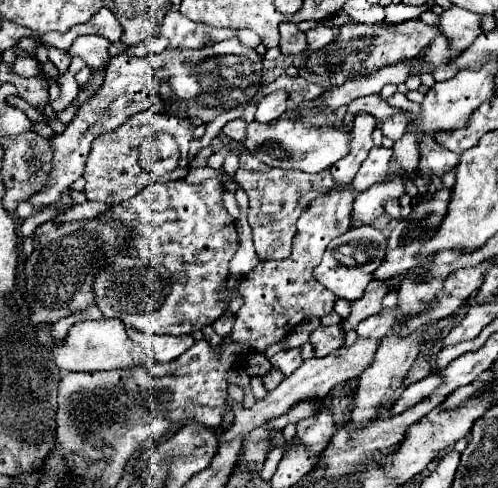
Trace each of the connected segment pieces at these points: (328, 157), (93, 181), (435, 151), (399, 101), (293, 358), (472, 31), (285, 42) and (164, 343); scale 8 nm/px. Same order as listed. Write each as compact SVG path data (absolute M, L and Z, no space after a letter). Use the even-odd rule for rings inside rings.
M278 119L272 123L252 121L246 127L246 139L238 141L244 149L256 155L262 163L282 169L300 169L306 173L318 173L332 167L348 151L348 131L334 129L330 125L314 127L304 123L294 123L288 119Z
M144 111L144 113L132 115L118 129L110 131L110 133L104 133L104 135L100 135L100 137L96 137L92 141L92 149L90 149L90 155L88 155L88 161L86 161L86 169L84 169L84 179L86 179L84 193L86 193L88 201L122 203L122 201L128 201L130 197L134 197L136 193L140 193L146 185L154 183L156 177L152 177L152 173L142 169L142 165L140 165L140 145L142 145L142 141L146 137L152 137L158 131L168 131L174 137L174 141L178 143L178 147L180 147L180 165L178 165L178 169L168 173L166 177L162 177L162 181L184 179L186 173L188 173L186 157L188 157L194 125L190 121L186 121L186 119L176 117L176 115ZM180 125L182 125L182 133L180 133Z
M424 139L424 145L422 147L422 163L420 163L420 169L422 169L422 175L424 177L442 177L444 173L452 171L456 165L458 165L458 155L444 149L442 145L438 145L434 139Z
M394 93L394 95L392 95L392 97L388 97L386 101L388 101L394 109L406 109L406 111L410 111L412 115L416 115L416 113L420 111L420 109L418 109L420 105L418 105L418 103L408 101L408 99L406 99L406 95L402 95L402 93Z
M300 347L280 351L270 360L273 360L273 366L285 377L291 375L304 361L300 355Z
M450 5L438 17L438 29L448 39L450 49L464 51L482 33L480 19L482 17L476 13L468 13L466 9L458 9L456 5Z
M280 23L280 51L284 55L296 55L306 49L306 37L298 31L296 23Z
M132 327L126 329L128 337L136 343L142 345L144 353L150 355L154 361L166 363L166 361L174 361L176 357L180 357L180 353L184 353L188 347L194 345L194 339L190 335L164 335L164 337L156 337L156 335L148 335L148 333L140 333Z

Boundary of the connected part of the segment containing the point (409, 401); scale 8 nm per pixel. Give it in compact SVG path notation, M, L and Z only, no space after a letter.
M432 373L432 375L424 377L424 379L420 379L420 381L416 381L416 383L408 385L408 387L402 391L402 397L392 405L390 413L392 413L392 415L404 413L406 409L414 407L414 405L416 405L416 403L420 403L422 399L430 397L430 395L434 393L434 389L436 389L436 387L440 387L442 383L444 383L444 377L440 377L440 375Z

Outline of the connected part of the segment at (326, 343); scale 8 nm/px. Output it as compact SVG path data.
M320 325L310 333L310 343L314 347L316 357L326 357L334 353L338 347L342 347L344 337L340 337L340 327L338 325Z

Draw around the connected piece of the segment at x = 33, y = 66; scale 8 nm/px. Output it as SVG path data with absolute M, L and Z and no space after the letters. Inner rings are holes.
M18 57L14 63L12 63L12 69L14 73L18 73L20 77L34 77L38 73L38 63L34 59L24 59L24 57Z

